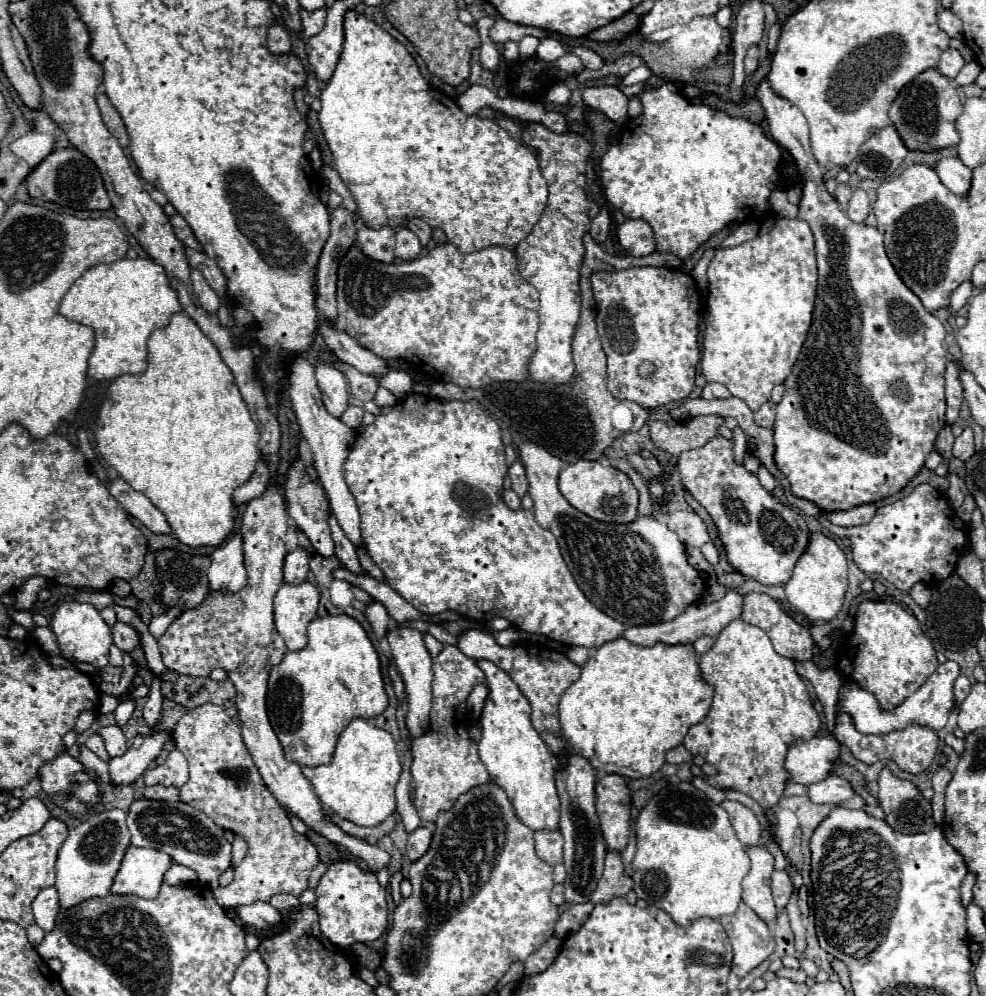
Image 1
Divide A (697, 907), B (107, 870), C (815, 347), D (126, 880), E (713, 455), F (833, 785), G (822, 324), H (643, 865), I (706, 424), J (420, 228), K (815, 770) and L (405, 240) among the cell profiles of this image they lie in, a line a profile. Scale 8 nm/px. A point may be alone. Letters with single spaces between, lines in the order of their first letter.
A H
B
C G
D
E
F
I
J
K
L

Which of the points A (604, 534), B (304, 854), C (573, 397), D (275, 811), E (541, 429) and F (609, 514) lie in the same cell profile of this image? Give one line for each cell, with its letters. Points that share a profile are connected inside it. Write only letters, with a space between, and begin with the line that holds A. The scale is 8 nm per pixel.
A
B D
C E
F

